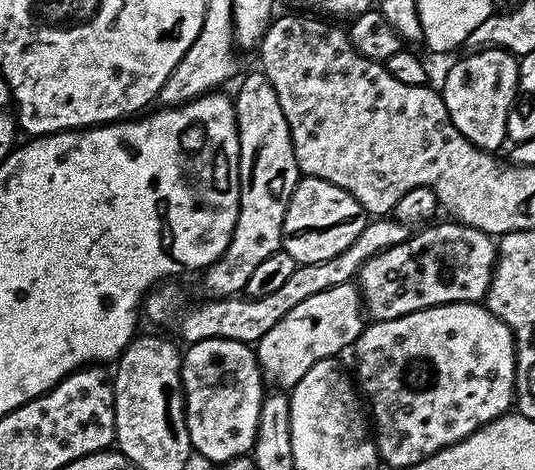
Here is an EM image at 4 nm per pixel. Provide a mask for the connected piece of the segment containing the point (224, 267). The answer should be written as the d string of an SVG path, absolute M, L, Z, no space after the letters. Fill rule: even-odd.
M261 71L250 73L242 81L238 89L238 97L233 98L234 114L238 120L238 142L240 155L238 156L238 218L236 227L232 231L232 239L228 247L220 255L218 261L213 261L201 274L202 285L207 289L211 298L232 297L241 294L246 288L248 279L268 259L268 255L279 252L282 247L282 228L284 215L288 211L288 203L292 199L292 191L300 180L296 155L290 138L290 128L284 119L284 111L280 107L280 99L276 99L276 91L272 83Z

